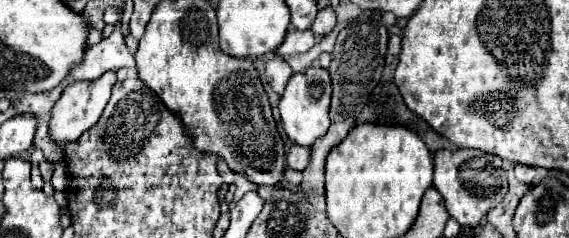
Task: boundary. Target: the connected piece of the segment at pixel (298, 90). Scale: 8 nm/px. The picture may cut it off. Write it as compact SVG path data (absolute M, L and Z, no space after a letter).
M308 67L300 73L294 73L286 85L286 91L280 99L280 117L282 117L282 127L286 135L296 143L304 147L312 147L318 137L322 137L328 131L330 119L328 119L328 109L330 109L330 97L332 97L332 81L328 69L322 67Z

